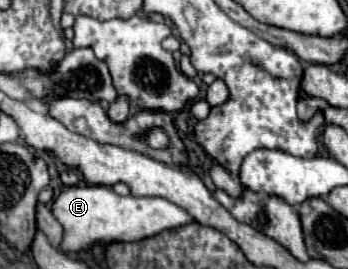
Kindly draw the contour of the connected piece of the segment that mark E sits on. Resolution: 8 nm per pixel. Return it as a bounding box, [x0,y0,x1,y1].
[52,185,194,253]

